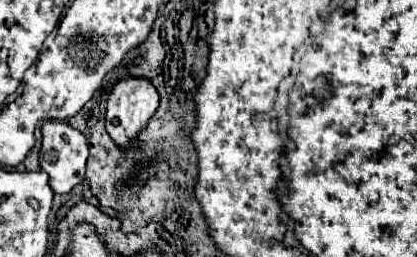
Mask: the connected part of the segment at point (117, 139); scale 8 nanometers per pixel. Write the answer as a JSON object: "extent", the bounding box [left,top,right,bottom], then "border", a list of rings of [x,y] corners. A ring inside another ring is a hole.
{"extent":[107,78,159,150],"border":[[[129,78],[129,80],[117,82],[113,86],[113,92],[111,92],[109,102],[107,102],[107,132],[113,138],[113,142],[121,150],[129,148],[131,142],[139,138],[141,130],[147,128],[147,124],[153,118],[157,106],[159,106],[159,94],[157,94],[157,90],[153,88],[153,84],[149,80]]]}

